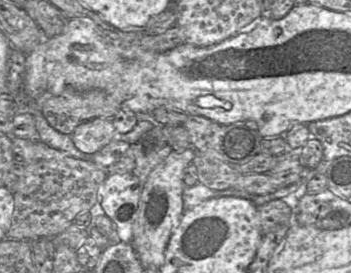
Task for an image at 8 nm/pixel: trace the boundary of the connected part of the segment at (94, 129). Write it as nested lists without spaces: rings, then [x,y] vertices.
[[[94,118],[79,124],[70,136],[79,151],[93,155],[116,138],[117,133],[111,119]]]

